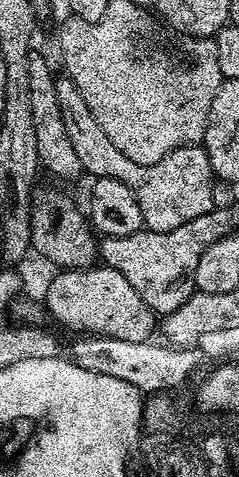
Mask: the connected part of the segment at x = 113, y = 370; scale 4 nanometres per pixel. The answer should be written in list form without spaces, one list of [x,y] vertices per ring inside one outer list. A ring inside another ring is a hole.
[[[84,335],[77,339],[80,340],[70,347],[70,355],[79,367],[90,369],[94,373],[106,373],[122,381],[130,381],[130,385],[134,385],[142,393],[171,392],[171,387],[187,381],[188,374],[199,365],[200,359],[202,360],[199,350],[181,349],[171,345],[159,347],[156,341],[118,341],[114,337],[101,335]]]

